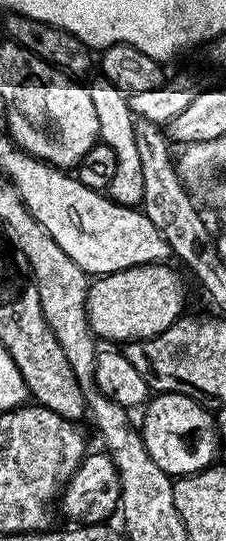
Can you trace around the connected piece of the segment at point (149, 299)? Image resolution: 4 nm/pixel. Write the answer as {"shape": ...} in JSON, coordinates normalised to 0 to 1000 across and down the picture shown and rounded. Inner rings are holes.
{"shape":[[[739,484],[633,486],[606,494],[540,497],[403,518],[381,571],[403,614],[429,628],[500,627],[513,632],[500,636],[562,638],[593,627],[677,627],[735,608],[752,608],[752,601],[801,588],[810,575],[796,573],[814,567],[814,516],[770,495],[743,492]]]}

